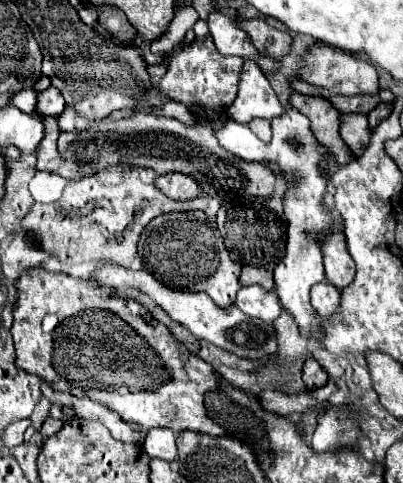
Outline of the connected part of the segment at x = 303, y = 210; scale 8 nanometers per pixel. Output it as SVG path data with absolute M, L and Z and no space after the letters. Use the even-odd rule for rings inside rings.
M288 108L280 118L274 120L274 136L270 144L262 144L248 126L242 126L234 120L228 120L218 132L218 142L222 148L232 152L234 156L246 160L246 162L268 162L274 161L278 164L282 176L288 180L288 190L284 196L284 210L288 218L288 244L286 244L286 256L274 270L274 280L278 288L278 298L282 306L294 316L298 322L302 334L312 336L316 340L322 338L322 332L318 330L320 322L314 318L314 308L310 306L310 288L324 278L324 264L322 264L322 252L316 242L318 232L326 232L334 220L332 212L326 208L324 194L330 180L320 176L318 162L322 160L322 152L318 150L318 142L310 130L310 122L304 114L300 114L294 108ZM290 178L296 178L298 182L292 184Z

